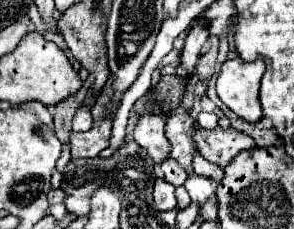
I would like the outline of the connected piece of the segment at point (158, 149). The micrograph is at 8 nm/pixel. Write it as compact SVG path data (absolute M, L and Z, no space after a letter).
M143 114L135 126L135 142L147 150L155 164L161 164L169 156L169 144L163 132L163 116Z

